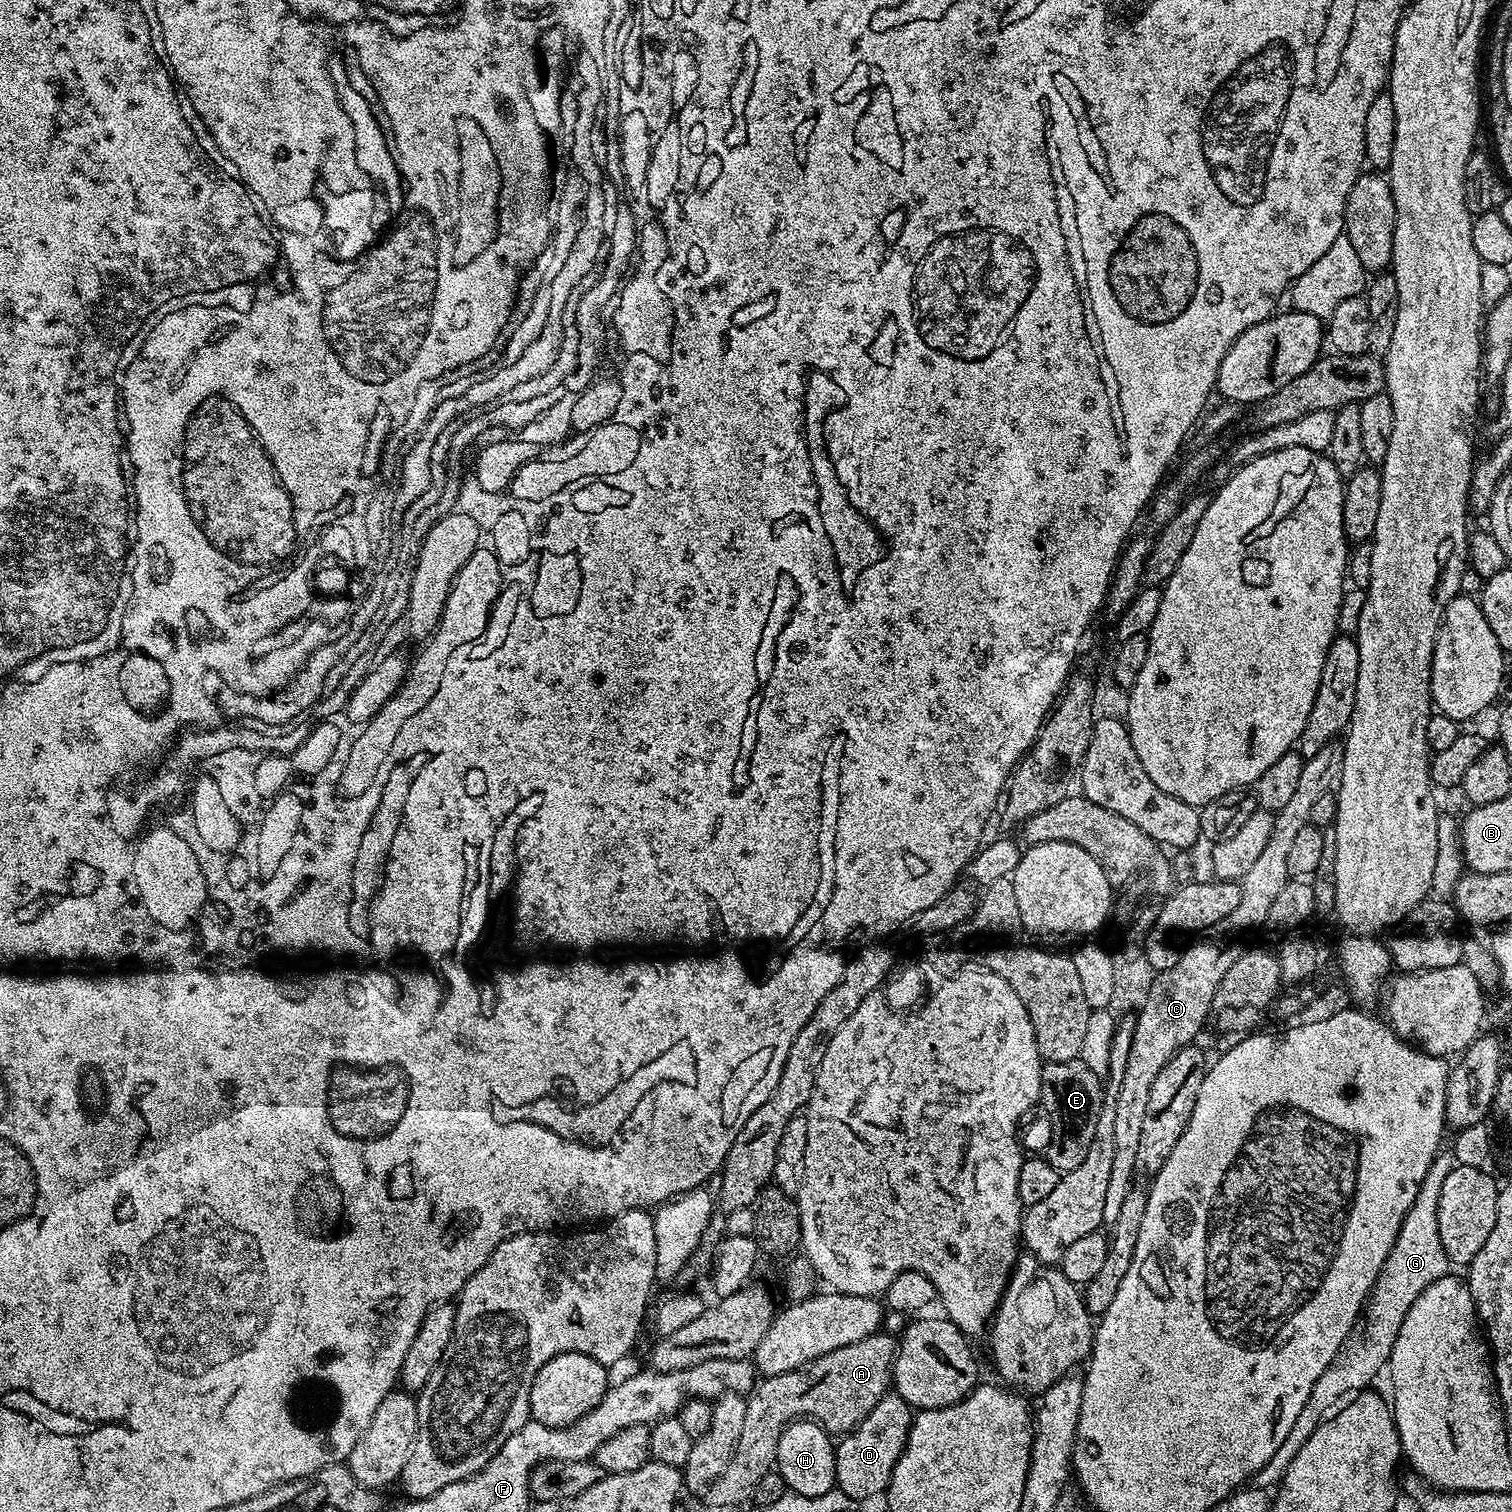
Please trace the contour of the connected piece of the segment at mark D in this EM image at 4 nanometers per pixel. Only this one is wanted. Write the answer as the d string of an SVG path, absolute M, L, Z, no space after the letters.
M889 1394L881 1398L878 1406L854 1429L835 1445L836 1487L853 1502L868 1500L871 1496L883 1497L894 1474L894 1466L910 1434L914 1410L900 1396Z

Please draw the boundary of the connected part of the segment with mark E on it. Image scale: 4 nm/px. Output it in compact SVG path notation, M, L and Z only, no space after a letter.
M1080 1059L1070 1062L1054 1062L1050 1065L1053 1077L1045 1079L1045 1089L1052 1090L1052 1096L1046 1103L1046 1116L1052 1120L1052 1141L1048 1149L1042 1152L1045 1160L1054 1166L1056 1171L1063 1174L1070 1170L1078 1170L1082 1166L1086 1154L1090 1154L1090 1146L1096 1137L1098 1130L1098 1118L1102 1114L1106 1103L1102 1077L1094 1074L1090 1066Z

